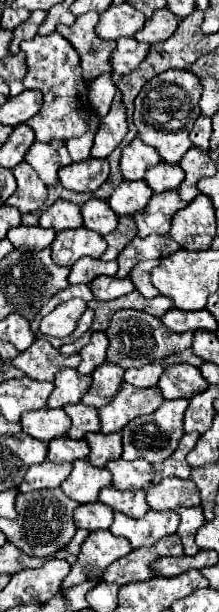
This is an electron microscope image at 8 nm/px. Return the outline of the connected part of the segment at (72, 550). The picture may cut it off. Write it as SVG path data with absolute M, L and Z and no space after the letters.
M78 529L76 531L76 535L72 537L72 541L64 547L64 549L60 549L58 553L54 553L52 557L58 557L58 559L68 559L68 563L74 563L76 561L76 557L78 557L78 553L80 553L80 545L82 545L82 541L88 537L88 531L86 529Z

